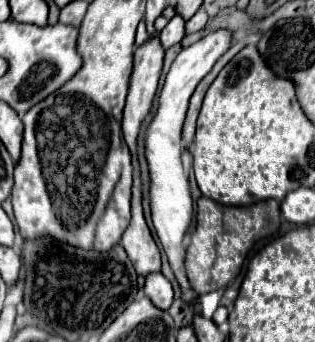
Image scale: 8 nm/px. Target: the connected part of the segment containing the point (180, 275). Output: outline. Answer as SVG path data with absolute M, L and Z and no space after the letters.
M215 30L215 32L209 32L205 38L201 38L199 42L191 44L189 48L181 50L181 54L175 58L167 74L167 80L165 80L165 86L159 98L159 110L155 118L151 120L151 124L147 126L145 148L147 148L147 162L149 162L149 174L151 174L151 192L149 192L151 194L151 216L153 216L153 226L157 230L157 236L173 268L173 274L181 286L181 296L187 290L193 290L185 270L181 270L181 256L183 256L181 242L189 228L191 212L193 212L189 180L187 180L187 172L183 170L183 162L181 162L181 152L183 152L181 126L185 120L189 98L195 92L197 84L211 72L215 62L231 48L231 44L233 44L233 32Z

